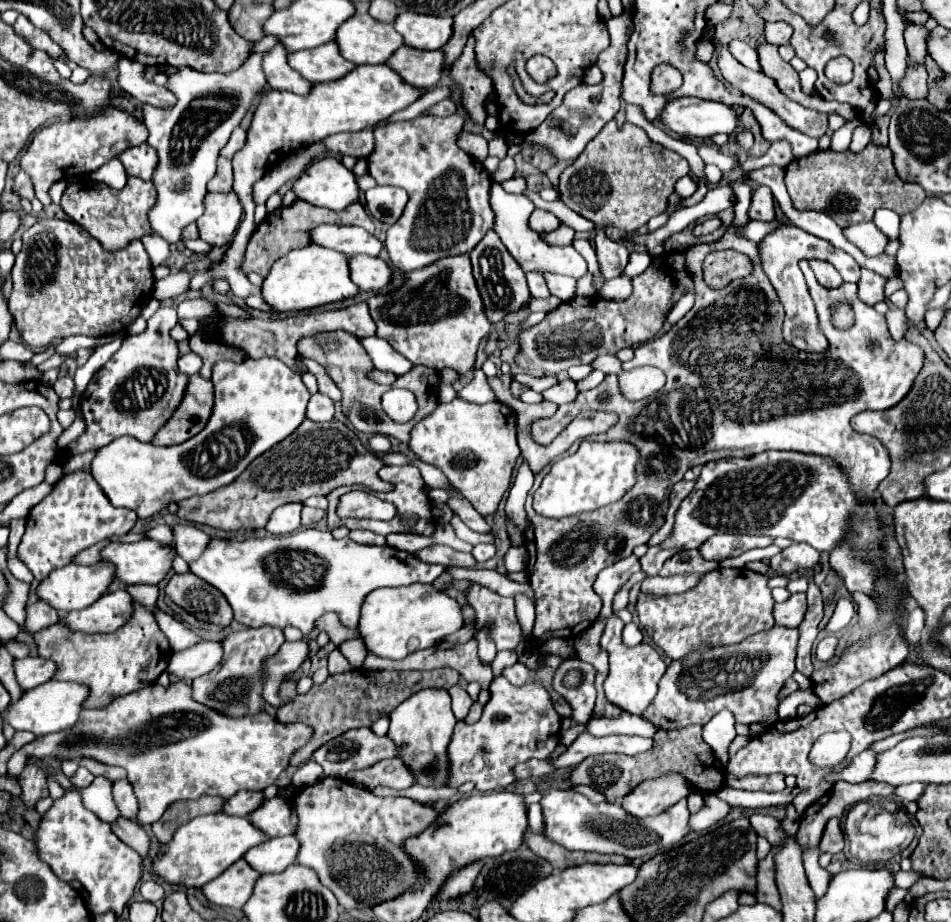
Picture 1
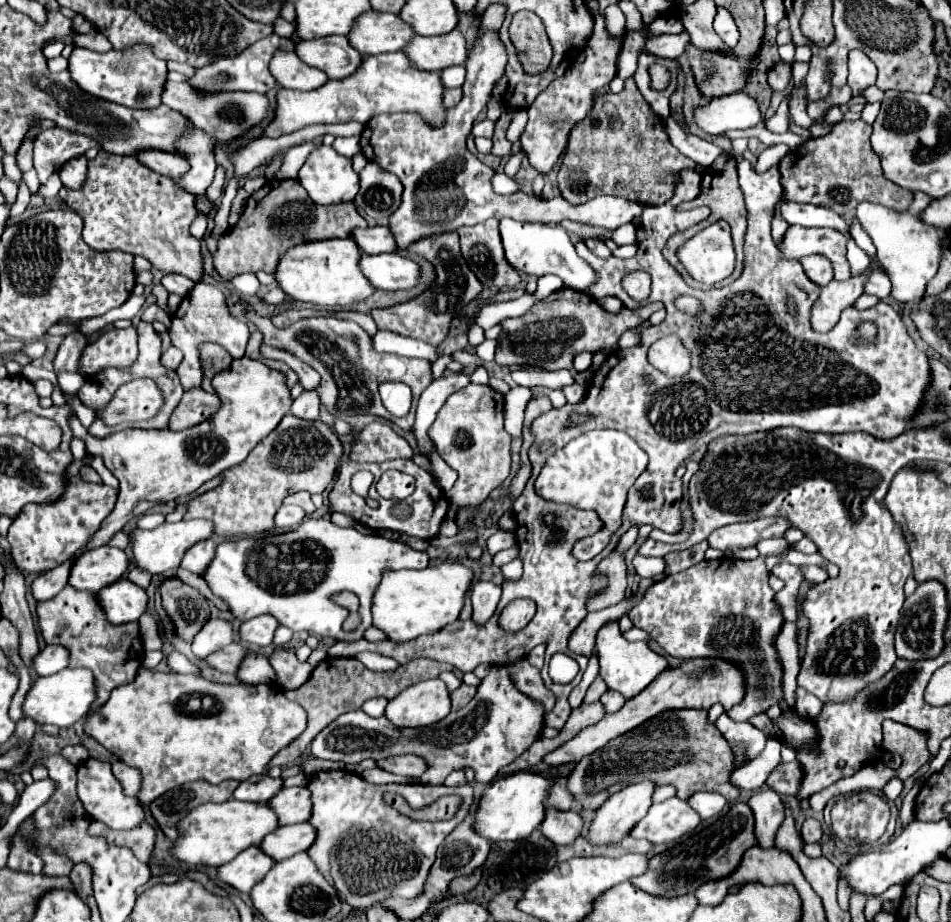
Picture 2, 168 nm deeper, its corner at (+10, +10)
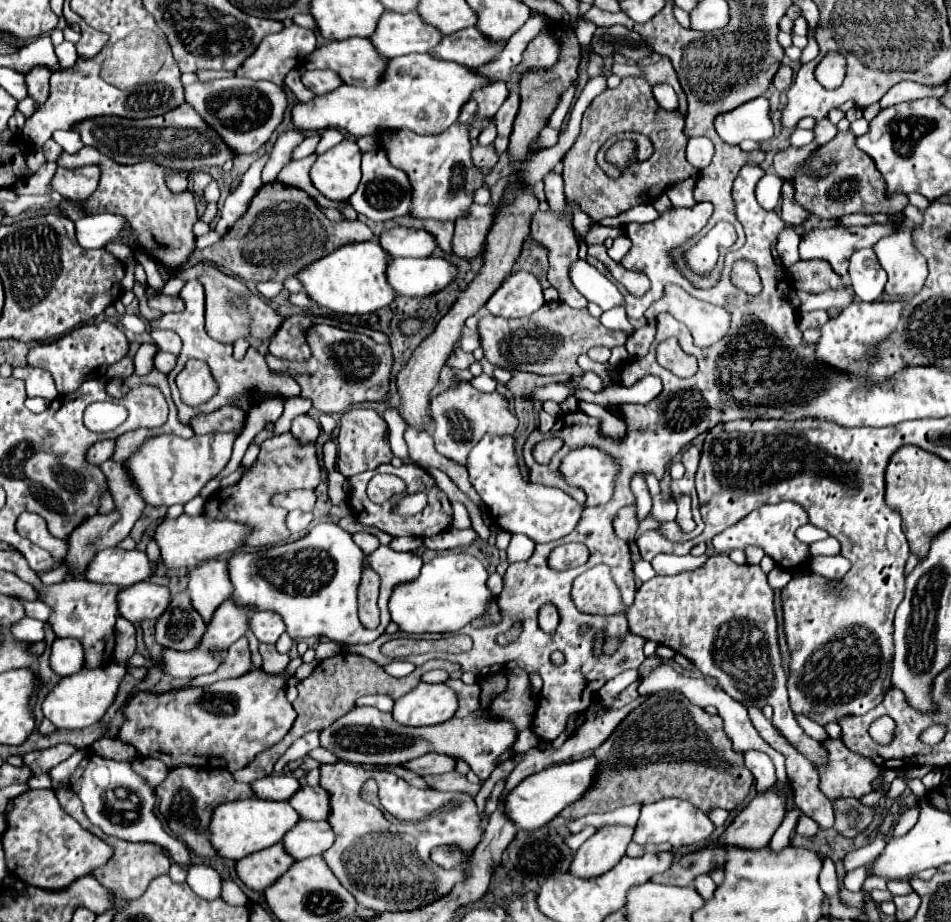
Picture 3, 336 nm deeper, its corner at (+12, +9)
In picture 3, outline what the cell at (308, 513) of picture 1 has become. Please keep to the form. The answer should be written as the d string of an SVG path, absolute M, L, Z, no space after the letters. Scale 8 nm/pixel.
M298 489L298 491L290 491L290 493L278 493L272 499L272 505L282 507L282 509L300 509L300 511L312 511L316 503L316 495L314 491L306 491L306 489Z

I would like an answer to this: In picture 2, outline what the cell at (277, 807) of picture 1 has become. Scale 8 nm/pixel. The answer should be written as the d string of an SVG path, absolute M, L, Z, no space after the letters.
M282 788L270 806L276 810L280 826L310 820L310 790L308 788Z

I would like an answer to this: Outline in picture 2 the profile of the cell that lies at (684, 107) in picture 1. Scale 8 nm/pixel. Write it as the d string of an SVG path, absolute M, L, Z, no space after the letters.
M738 92L714 98L706 106L700 106L696 110L696 120L704 132L718 136L726 130L752 128L762 122L762 114L758 102L750 94Z

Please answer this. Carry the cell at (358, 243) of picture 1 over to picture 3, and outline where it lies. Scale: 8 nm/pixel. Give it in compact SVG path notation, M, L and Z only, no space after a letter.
M412 227L384 229L378 235L378 245L390 257L428 257L436 249L434 239L426 231Z

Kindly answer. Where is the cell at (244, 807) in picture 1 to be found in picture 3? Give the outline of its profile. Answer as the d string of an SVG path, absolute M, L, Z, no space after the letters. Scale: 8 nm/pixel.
M268 775L264 779L258 779L250 783L254 797L266 799L266 801L286 801L296 793L300 783L294 777L288 775Z

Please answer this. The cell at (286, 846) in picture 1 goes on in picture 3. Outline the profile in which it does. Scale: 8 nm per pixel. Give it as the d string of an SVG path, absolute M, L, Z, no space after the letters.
M298 821L292 831L282 839L288 855L294 859L306 859L312 855L322 855L334 843L334 833L328 821Z

